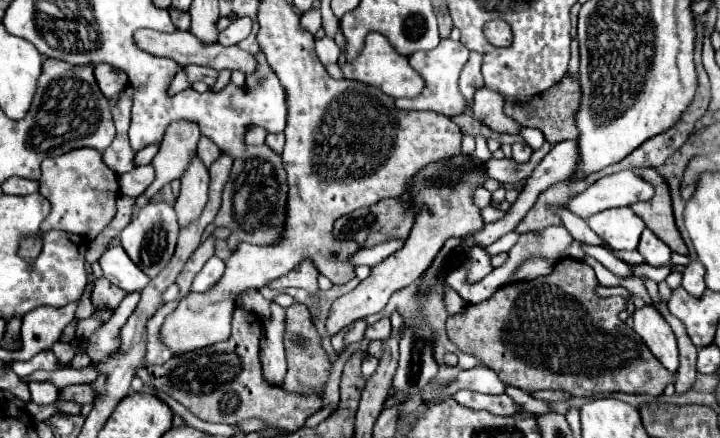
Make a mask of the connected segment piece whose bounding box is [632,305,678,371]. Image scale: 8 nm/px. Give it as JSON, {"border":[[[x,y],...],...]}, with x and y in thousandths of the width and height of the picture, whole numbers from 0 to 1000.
{"border":[[[894,696],[892,705],[881,710],[878,728],[881,728],[878,751],[897,779],[903,801],[919,824],[919,833],[928,847],[939,847],[942,838],[939,769],[925,728],[917,719],[917,710],[908,696]]]}

